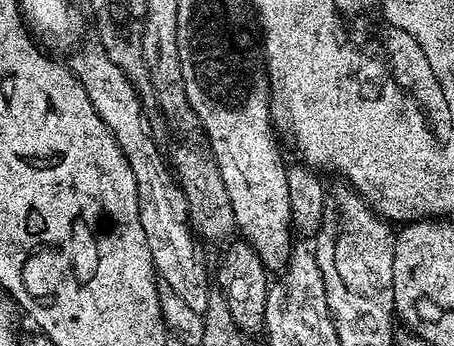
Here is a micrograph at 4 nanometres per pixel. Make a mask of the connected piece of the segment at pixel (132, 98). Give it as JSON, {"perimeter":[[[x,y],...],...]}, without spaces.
{"perimeter":[[[95,30],[86,31],[81,44],[68,57],[67,66],[75,74],[75,78],[87,90],[87,98],[91,98],[91,106],[103,118],[107,130],[119,142],[119,150],[123,150],[123,158],[127,158],[127,166],[131,166],[131,174],[135,174],[135,190],[139,202],[139,222],[143,222],[143,234],[147,234],[147,250],[151,250],[153,266],[157,270],[161,284],[171,286],[191,310],[204,314],[211,291],[211,272],[205,269],[205,260],[197,249],[198,237],[189,223],[187,198],[183,194],[174,169],[171,167],[166,153],[161,153],[157,140],[153,137],[153,128],[149,124],[137,124],[137,116],[145,112],[143,97],[134,88],[133,83],[107,58],[107,50],[103,50],[103,42]]]}

